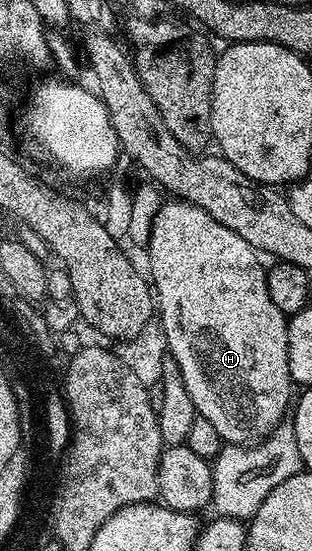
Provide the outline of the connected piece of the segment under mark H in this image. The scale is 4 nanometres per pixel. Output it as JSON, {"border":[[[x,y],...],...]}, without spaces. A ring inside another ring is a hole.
{"border":[[[167,200],[162,203],[160,210],[153,220],[152,234],[145,247],[147,262],[151,265],[150,281],[153,283],[153,293],[157,299],[157,318],[162,323],[164,338],[167,341],[170,361],[175,362],[180,369],[181,376],[184,377],[185,388],[188,389],[189,396],[195,405],[198,417],[209,420],[213,428],[227,444],[254,444],[262,442],[268,434],[272,434],[275,427],[284,421],[286,412],[293,402],[291,390],[293,383],[289,376],[289,332],[287,331],[288,315],[273,304],[273,299],[269,296],[269,284],[267,283],[267,270],[259,263],[260,255],[237,232],[229,232],[225,224],[217,224],[209,212],[197,208],[192,202],[182,200]]]}

